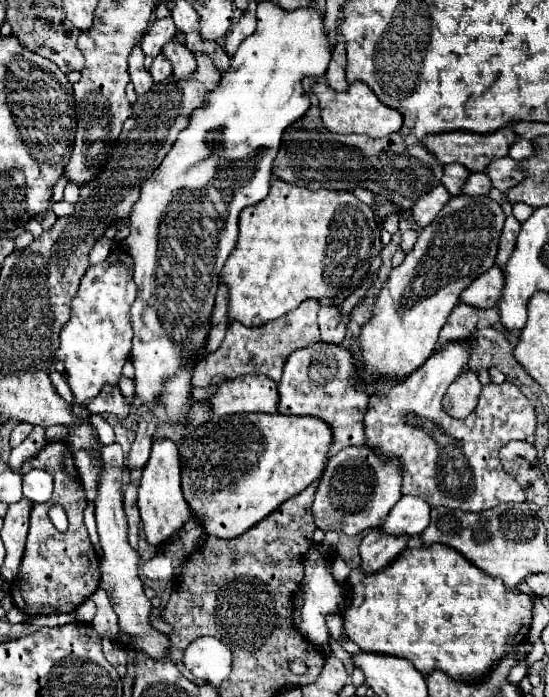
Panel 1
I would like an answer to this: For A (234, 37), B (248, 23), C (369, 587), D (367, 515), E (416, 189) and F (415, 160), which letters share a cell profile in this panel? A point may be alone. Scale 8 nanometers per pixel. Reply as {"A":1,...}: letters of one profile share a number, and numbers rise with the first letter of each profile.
{"A":1,"B":1,"C":2,"D":3,"E":4,"F":4}

